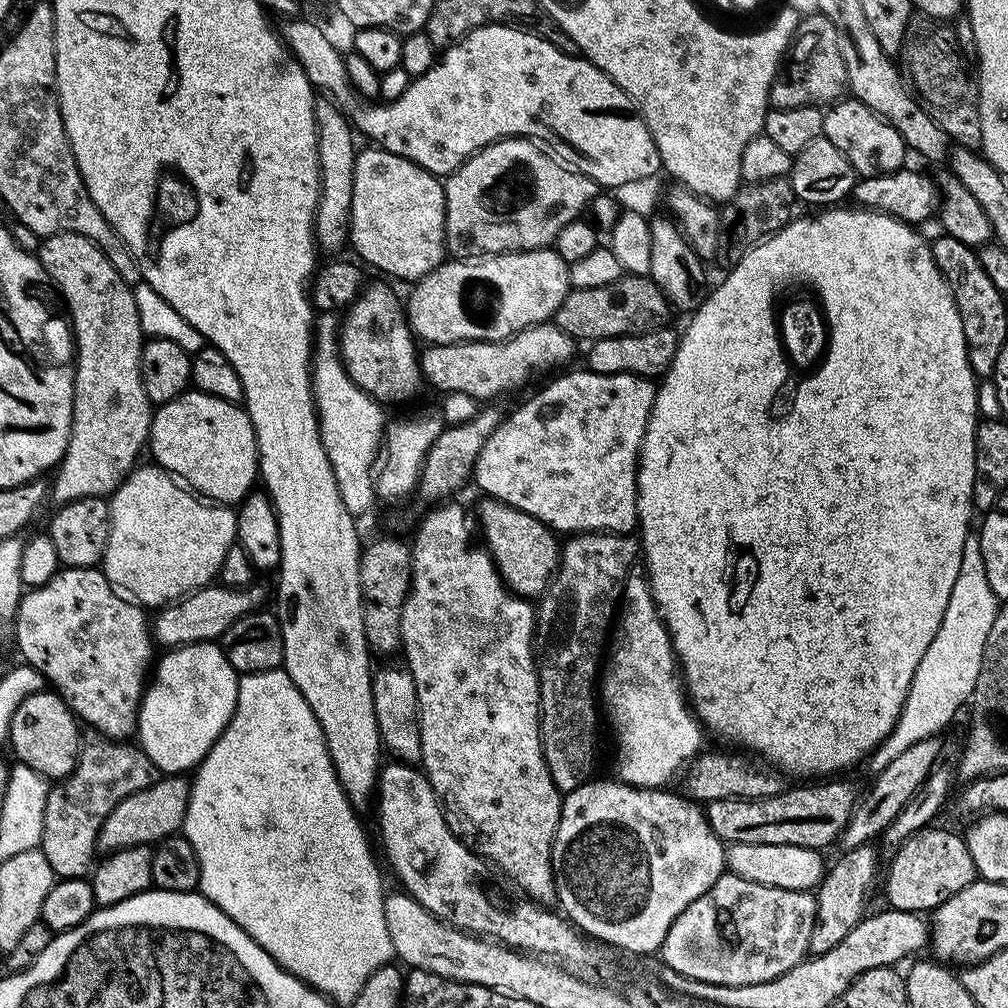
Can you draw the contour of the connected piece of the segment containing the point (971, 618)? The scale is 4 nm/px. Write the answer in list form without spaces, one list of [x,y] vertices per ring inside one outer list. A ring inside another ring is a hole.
[[[970,534],[966,538],[966,546],[962,546],[962,566],[958,570],[958,579],[954,581],[954,590],[950,590],[950,602],[946,602],[942,626],[938,626],[934,642],[930,642],[926,654],[922,654],[918,670],[914,670],[914,682],[910,682],[908,697],[894,730],[867,757],[869,773],[875,774],[890,766],[890,762],[894,762],[902,750],[910,750],[914,742],[937,737],[955,718],[956,711],[971,701],[978,674],[982,670],[986,637],[990,634],[990,626],[994,626],[997,607],[996,595],[994,590],[990,590],[986,566],[982,563],[979,535]]]

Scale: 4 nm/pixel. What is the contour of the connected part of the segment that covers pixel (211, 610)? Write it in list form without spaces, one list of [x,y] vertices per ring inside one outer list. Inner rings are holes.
[[[209,586],[199,588],[196,592],[190,592],[187,596],[171,604],[165,604],[163,608],[155,613],[154,619],[150,624],[154,633],[155,643],[157,645],[165,644],[163,647],[171,650],[180,647],[182,644],[206,644],[219,641],[227,628],[234,626],[234,622],[238,622],[238,618],[242,618],[248,612],[259,609],[263,605],[260,603],[264,600],[264,592],[262,589],[256,587],[252,586],[245,590],[242,588]]]

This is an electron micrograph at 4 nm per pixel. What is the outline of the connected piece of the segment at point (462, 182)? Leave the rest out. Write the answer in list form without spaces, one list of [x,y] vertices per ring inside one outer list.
[[[508,136],[504,140],[496,140],[492,144],[488,144],[484,148],[478,149],[477,152],[474,153],[473,156],[468,157],[464,163],[460,164],[455,168],[454,171],[448,173],[446,179],[443,181],[444,185],[444,205],[446,206],[446,226],[444,227],[444,247],[446,249],[447,255],[449,257],[455,258],[457,260],[471,260],[473,258],[483,258],[486,256],[499,256],[502,252],[529,252],[530,250],[534,250],[535,248],[547,248],[549,245],[553,243],[556,239],[556,235],[558,234],[558,230],[562,230],[562,226],[566,226],[566,222],[570,222],[571,220],[577,219],[587,209],[588,203],[594,199],[596,193],[598,191],[598,185],[586,175],[585,172],[581,172],[577,170],[575,167],[567,168],[564,164],[559,164],[558,161],[555,160],[552,156],[547,156],[546,153],[543,152],[541,145],[537,143],[537,141],[531,138],[525,138],[522,136]]]

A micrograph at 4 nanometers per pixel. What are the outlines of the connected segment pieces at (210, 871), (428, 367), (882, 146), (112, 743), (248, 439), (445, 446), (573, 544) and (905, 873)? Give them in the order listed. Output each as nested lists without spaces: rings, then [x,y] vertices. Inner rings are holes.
[[[250,672],[239,677],[236,685],[236,709],[225,726],[224,732],[214,742],[214,746],[204,759],[200,761],[191,777],[190,798],[186,806],[186,818],[182,835],[188,839],[190,846],[194,846],[194,854],[198,854],[200,867],[199,891],[210,903],[218,906],[231,918],[262,950],[270,954],[290,974],[294,974],[311,988],[328,997],[333,1005],[350,1006],[358,994],[362,994],[362,986],[366,986],[366,978],[374,974],[384,964],[393,963],[394,953],[390,942],[390,930],[386,930],[386,910],[384,897],[386,887],[380,877],[380,868],[372,857],[372,848],[368,845],[368,836],[360,825],[357,809],[353,808],[348,795],[342,790],[338,782],[338,774],[332,765],[332,759],[326,746],[326,738],[322,734],[322,726],[318,726],[318,718],[314,718],[314,710],[302,698],[298,686],[288,677],[287,672]]]
[[[554,322],[543,324],[532,324],[524,328],[507,340],[465,340],[458,344],[433,344],[423,349],[420,357],[420,369],[424,372],[425,381],[440,391],[440,394],[457,392],[458,394],[470,394],[478,402],[492,402],[495,396],[503,392],[512,392],[520,388],[532,372],[544,372],[547,368],[563,369],[568,359],[575,354],[578,348],[577,341],[573,340],[570,334],[566,334]]]
[[[841,98],[824,112],[824,135],[834,147],[854,166],[857,177],[890,174],[905,167],[904,152],[906,145],[902,134],[894,130],[874,110],[867,108],[862,101],[855,98]]]
[[[95,730],[85,731],[74,770],[48,789],[39,849],[46,854],[50,870],[62,880],[87,877],[94,867],[96,835],[102,822],[106,822],[106,814],[122,798],[146,790],[157,778],[156,763],[143,748],[132,742],[111,740]]]
[[[189,390],[183,392],[178,398],[174,398],[170,402],[159,405],[152,413],[152,429],[148,432],[147,447],[152,448],[152,456],[157,465],[163,468],[165,472],[173,477],[179,478],[193,493],[199,494],[205,501],[215,502],[221,506],[236,506],[240,501],[253,491],[254,485],[258,480],[258,457],[256,455],[256,435],[254,434],[254,426],[250,422],[247,411],[239,403],[231,400],[223,400],[217,396],[212,396],[209,392],[199,390]]]
[[[484,406],[477,411],[474,418],[470,418],[470,422],[465,424],[450,424],[441,430],[440,437],[430,446],[429,452],[425,456],[424,467],[420,471],[418,495],[424,500],[436,500],[432,502],[444,502],[452,496],[464,483],[472,480],[472,471],[478,462],[478,454],[482,450],[482,446],[486,442],[486,438],[490,438],[490,434],[494,434],[494,430],[498,430],[502,419],[502,412],[492,408],[496,406]]]
[[[569,535],[560,549],[560,567],[538,600],[534,655],[536,674],[540,677],[540,745],[550,778],[562,794],[573,792],[589,775],[587,772],[596,760],[596,735],[602,720],[598,711],[598,673],[624,594],[624,583],[635,560],[637,563],[638,544],[631,535]]]
[[[936,827],[918,830],[904,841],[901,848],[891,853],[892,865],[888,868],[888,881],[884,884],[884,892],[888,895],[887,907],[928,914],[978,879],[967,839],[961,833],[959,836],[948,828]]]

